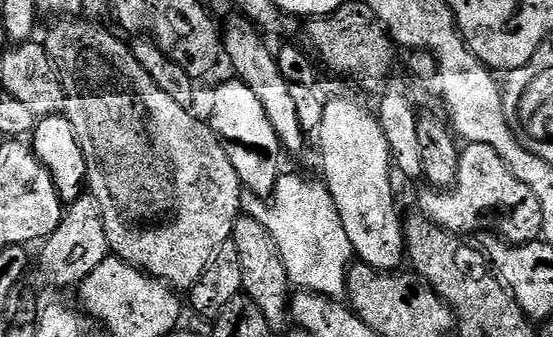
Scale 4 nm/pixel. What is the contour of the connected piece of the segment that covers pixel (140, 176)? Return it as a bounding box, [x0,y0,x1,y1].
[44,20,243,292]

